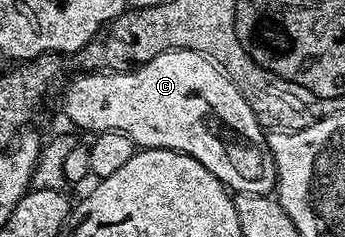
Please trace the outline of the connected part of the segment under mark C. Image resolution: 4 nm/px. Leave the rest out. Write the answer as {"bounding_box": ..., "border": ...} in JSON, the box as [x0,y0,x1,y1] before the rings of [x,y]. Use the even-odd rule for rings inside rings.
{"bounding_box":[63,51,276,196],"border":[[[166,51],[129,71],[79,73],[63,91],[63,111],[69,122],[90,133],[120,131],[134,141],[136,148],[163,147],[191,155],[232,192],[270,196],[276,190],[275,154],[271,152],[268,132],[230,75],[199,51]]]}

